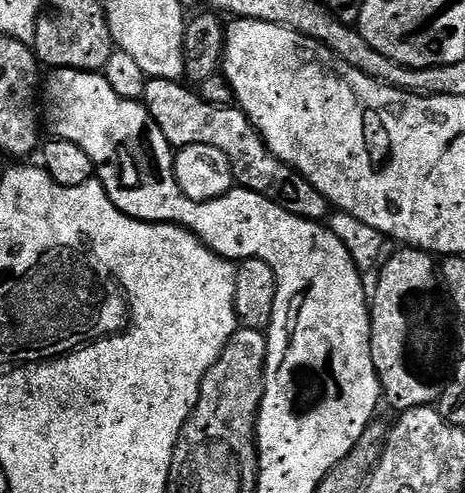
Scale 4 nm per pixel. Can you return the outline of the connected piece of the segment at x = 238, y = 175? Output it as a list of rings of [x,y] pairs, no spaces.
[[[150,78],[144,84],[142,104],[147,106],[149,115],[161,127],[161,135],[165,135],[167,145],[176,149],[184,149],[190,145],[217,147],[225,159],[229,159],[229,167],[235,176],[236,186],[253,191],[289,211],[289,215],[297,215],[306,221],[326,222],[329,202],[313,183],[309,183],[291,165],[277,159],[267,150],[267,144],[255,130],[251,120],[238,107],[223,108],[211,106],[199,97],[194,88],[179,81]]]

